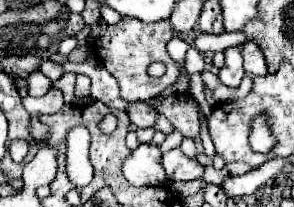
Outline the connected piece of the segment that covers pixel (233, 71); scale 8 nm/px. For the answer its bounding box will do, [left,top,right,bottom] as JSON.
[218,46,244,88]

